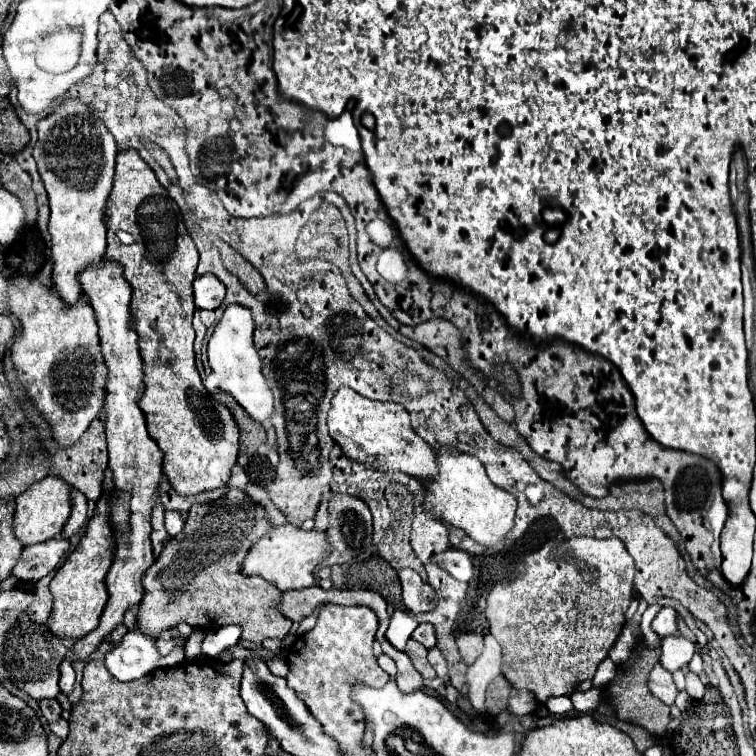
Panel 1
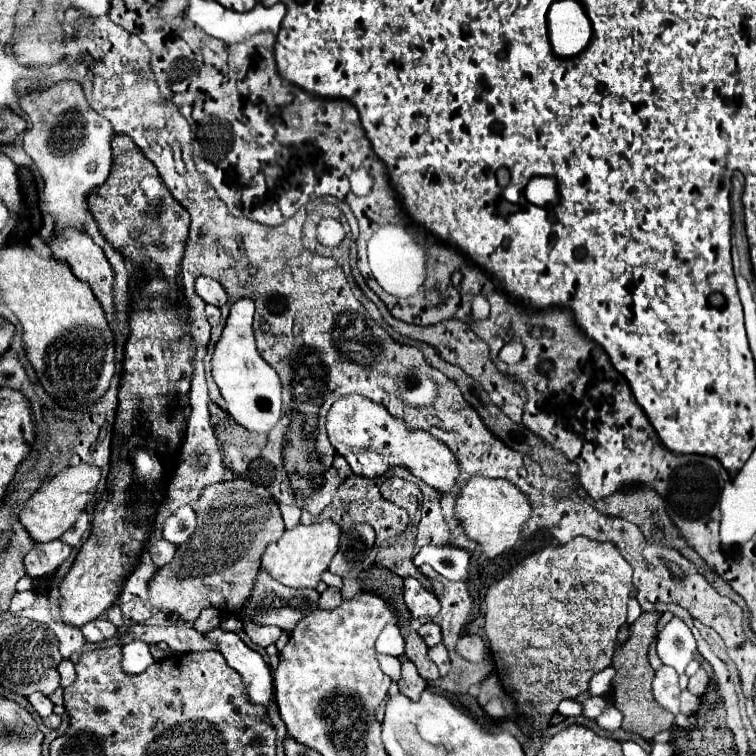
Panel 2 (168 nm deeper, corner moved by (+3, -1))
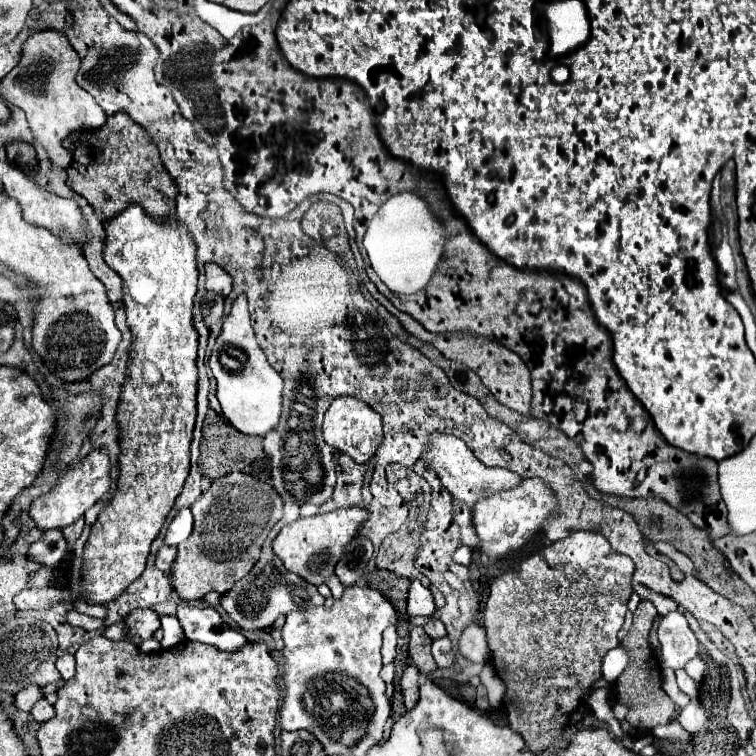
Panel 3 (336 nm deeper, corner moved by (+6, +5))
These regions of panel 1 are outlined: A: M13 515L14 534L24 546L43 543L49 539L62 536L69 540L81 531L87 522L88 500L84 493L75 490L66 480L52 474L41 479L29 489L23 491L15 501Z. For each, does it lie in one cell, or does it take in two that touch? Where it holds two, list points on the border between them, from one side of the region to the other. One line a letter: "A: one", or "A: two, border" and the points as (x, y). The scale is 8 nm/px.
A: two, border (73, 488), (70, 493), (72, 500), (71, 511), (61, 528), (61, 535)

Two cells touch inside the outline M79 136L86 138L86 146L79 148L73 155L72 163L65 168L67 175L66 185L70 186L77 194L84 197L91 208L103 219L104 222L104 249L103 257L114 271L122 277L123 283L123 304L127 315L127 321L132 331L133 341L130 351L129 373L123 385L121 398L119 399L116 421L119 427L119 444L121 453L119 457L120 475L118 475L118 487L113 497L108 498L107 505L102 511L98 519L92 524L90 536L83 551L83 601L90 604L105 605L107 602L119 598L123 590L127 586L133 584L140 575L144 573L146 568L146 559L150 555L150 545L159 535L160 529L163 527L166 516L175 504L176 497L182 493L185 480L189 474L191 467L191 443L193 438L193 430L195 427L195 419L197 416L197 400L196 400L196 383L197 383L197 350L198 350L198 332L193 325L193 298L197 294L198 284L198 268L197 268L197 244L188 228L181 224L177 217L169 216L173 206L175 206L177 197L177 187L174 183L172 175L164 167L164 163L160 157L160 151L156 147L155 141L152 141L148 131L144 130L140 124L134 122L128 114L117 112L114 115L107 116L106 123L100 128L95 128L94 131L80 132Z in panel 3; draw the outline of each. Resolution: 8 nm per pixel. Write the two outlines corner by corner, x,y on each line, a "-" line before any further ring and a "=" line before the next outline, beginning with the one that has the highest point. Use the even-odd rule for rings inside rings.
117,112
107,116
106,123
100,128
80,132
79,136
86,138
88,144
74,153
72,163
65,168
66,185
84,197
103,221
133,203
142,206
155,218
166,219
169,216
170,208
175,206
177,187
148,131
128,114
=
133,203
130,204
121,213
108,218
104,222
104,249
103,257
114,271
122,277
123,283
123,304
127,315
127,321
132,331
133,341
130,351
129,360
129,373
128,377
123,385
121,398
119,399
116,421
119,427
119,444
121,447
121,453
119,457
119,469
120,475
118,475
118,487
113,497
108,498
107,505
102,511
98,519
92,524
92,530
90,530
90,536
87,540
87,544
83,551
83,601
90,604
105,605
107,602
119,598
123,590
126,590
127,586
133,584
140,575
144,573
146,568
146,559
150,555
150,545
154,542
154,539
159,535
160,529
163,527
166,516
168,516
170,510
175,504
176,497
182,493
185,480
189,474
191,467
191,443
193,438
193,430
195,427
195,419
197,416
197,400
196,400
196,383
197,383
197,350
198,350
198,332
193,325
193,298
197,294
198,284
198,268
197,268
197,244
194,241
193,236
188,228
181,224
177,217
167,216
166,219
159,219
150,216
148,212
144,211
142,206

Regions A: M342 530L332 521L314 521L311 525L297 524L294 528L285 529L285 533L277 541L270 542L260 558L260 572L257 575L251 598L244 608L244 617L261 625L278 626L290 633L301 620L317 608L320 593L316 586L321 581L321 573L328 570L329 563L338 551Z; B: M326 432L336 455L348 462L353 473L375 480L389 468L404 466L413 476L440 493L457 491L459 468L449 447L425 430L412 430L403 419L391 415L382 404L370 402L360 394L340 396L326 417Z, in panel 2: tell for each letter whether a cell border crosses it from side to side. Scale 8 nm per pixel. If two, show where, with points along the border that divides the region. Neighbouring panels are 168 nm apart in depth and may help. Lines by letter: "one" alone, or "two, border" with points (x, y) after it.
A: two, border (260, 571), (264, 570), (277, 581), (290, 587), (311, 587), (315, 589)
B: one

